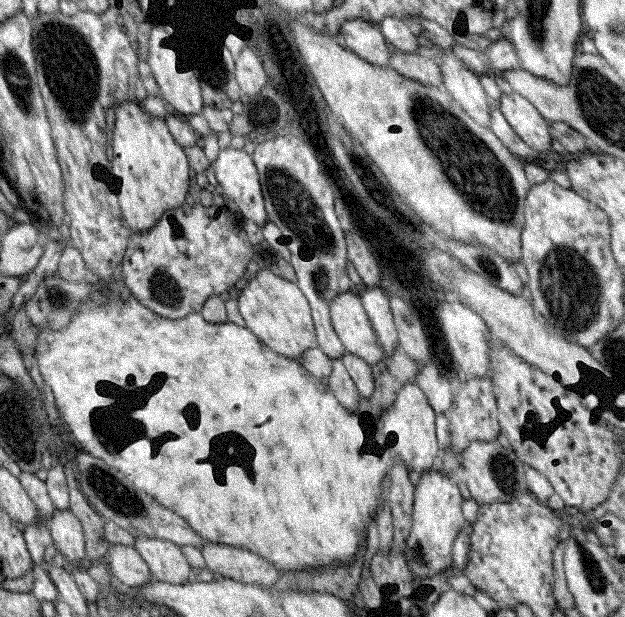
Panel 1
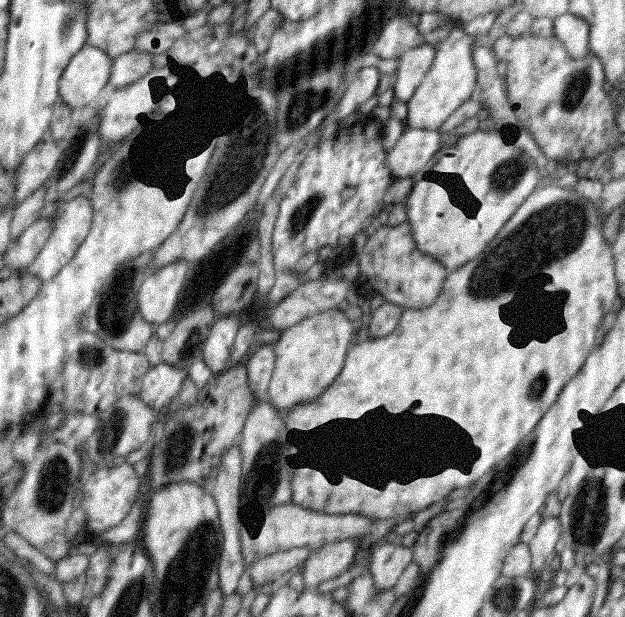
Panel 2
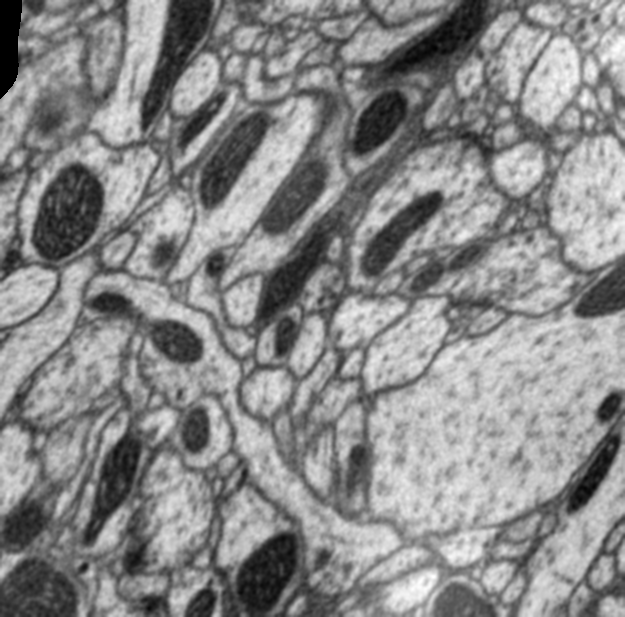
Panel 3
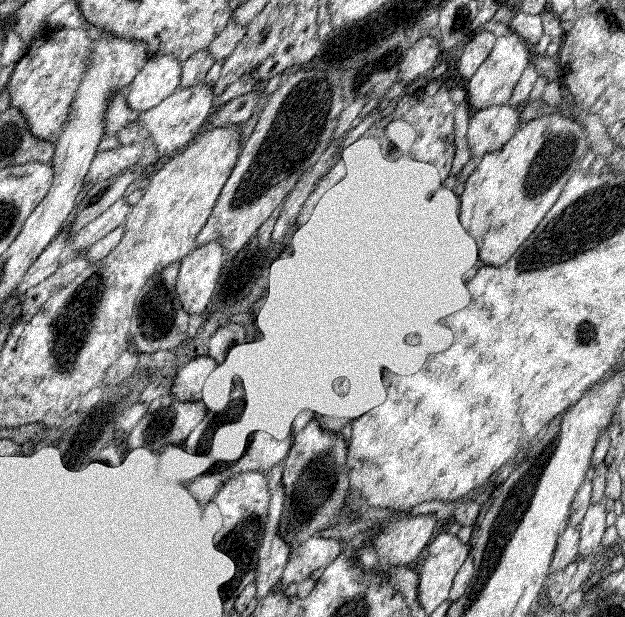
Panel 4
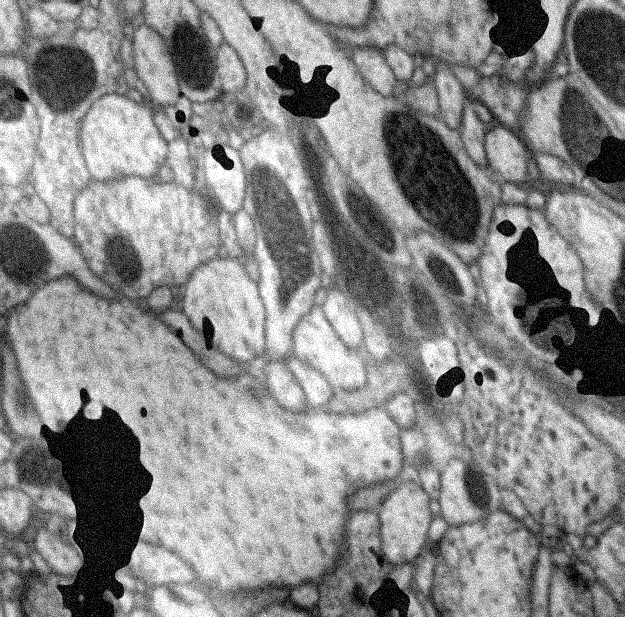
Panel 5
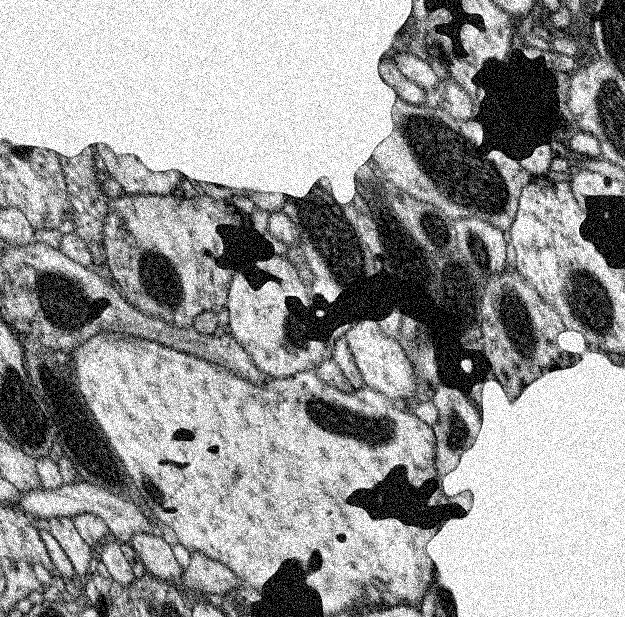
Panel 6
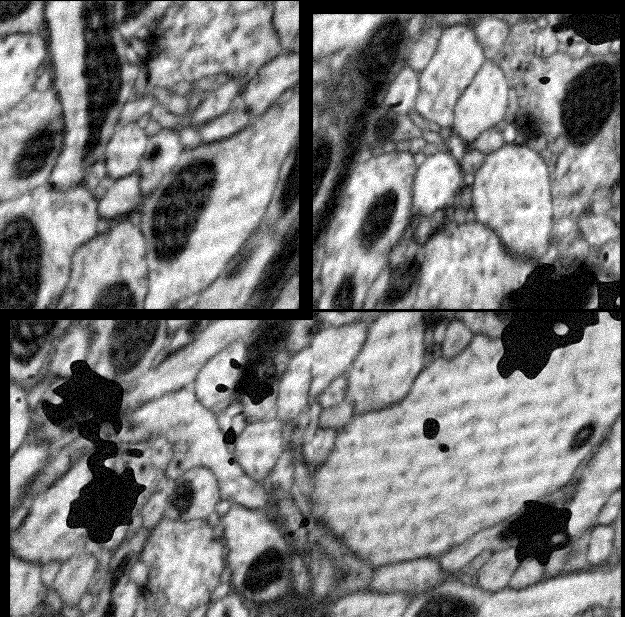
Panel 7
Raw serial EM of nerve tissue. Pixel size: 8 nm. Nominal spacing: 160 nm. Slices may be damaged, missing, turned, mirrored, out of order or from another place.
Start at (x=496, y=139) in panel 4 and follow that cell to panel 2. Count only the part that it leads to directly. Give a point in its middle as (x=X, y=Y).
(x=412, y=147)

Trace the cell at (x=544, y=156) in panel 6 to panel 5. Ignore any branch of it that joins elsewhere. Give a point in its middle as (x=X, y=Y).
(x=506, y=151)

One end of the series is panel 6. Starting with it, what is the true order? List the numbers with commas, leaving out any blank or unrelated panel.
6, 5, 1, 7, 3, 2, 4

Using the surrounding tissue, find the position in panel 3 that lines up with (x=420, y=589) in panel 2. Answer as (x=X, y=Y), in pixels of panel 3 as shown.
(x=516, y=606)

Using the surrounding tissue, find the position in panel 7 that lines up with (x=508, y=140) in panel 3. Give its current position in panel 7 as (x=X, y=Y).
(x=446, y=148)

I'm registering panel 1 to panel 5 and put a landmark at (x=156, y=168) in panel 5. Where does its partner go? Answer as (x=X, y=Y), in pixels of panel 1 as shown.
(x=189, y=190)

